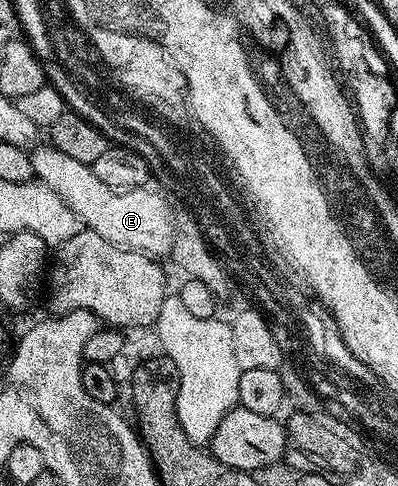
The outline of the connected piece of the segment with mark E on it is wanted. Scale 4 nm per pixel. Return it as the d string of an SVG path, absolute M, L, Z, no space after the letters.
M41 143L32 150L33 175L40 184L46 185L71 211L76 215L78 222L84 228L95 231L95 235L103 235L107 243L115 243L115 247L130 249L136 253L145 253L154 259L165 259L172 254L173 236L177 233L177 221L173 217L173 209L165 197L160 197L153 187L142 187L140 189L112 189L95 175L92 165L79 163L79 159L71 159L71 155L63 155L55 146Z

